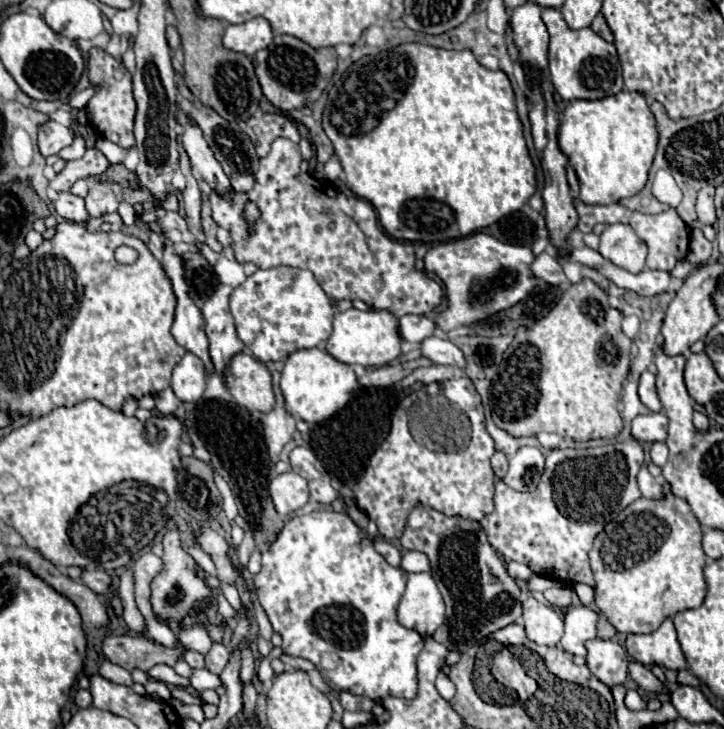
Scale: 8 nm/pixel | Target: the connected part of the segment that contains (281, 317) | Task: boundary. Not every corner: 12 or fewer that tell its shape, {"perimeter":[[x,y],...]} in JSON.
{"perimeter":[[312,271],[246,277],[230,313],[260,363],[320,347],[334,307]]}

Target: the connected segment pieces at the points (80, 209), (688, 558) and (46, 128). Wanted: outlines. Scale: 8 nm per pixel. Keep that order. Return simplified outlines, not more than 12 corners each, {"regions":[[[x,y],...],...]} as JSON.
{"regions":[[[58,193],[52,201],[56,213],[74,223],[84,223],[84,199]],[[670,493],[628,505],[590,551],[620,633],[700,607],[700,521]],[[56,121],[38,131],[44,157],[72,143],[72,131]]]}

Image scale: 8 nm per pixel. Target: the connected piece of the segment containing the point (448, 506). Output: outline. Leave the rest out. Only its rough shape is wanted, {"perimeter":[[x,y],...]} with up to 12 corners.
{"perimeter":[[466,375],[396,409],[354,485],[388,541],[422,501],[494,511],[494,439]]}

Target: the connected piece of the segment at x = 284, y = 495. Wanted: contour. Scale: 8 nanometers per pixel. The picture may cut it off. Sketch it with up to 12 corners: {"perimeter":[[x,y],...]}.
{"perimeter":[[294,471],[270,481],[284,517],[308,503],[308,481]]}

